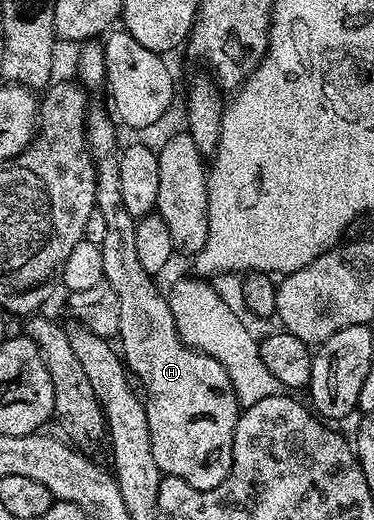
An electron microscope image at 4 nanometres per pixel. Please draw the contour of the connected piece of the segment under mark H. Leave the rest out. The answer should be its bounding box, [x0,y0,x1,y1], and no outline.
[87,106,241,490]

